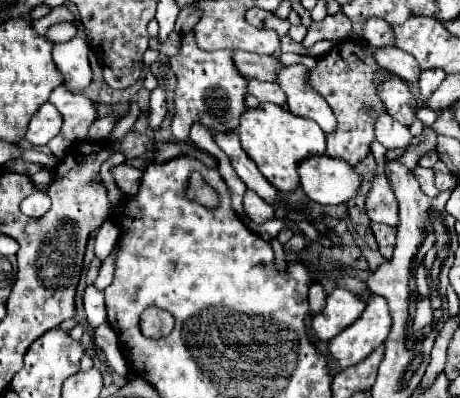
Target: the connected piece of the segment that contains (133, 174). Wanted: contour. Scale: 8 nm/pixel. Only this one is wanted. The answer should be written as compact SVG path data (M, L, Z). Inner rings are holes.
M121 163L117 167L113 167L113 175L115 175L115 181L117 185L121 187L121 191L129 197L135 195L135 191L139 189L139 183L141 183L141 177L143 177L143 171L141 169L135 169L127 163Z

